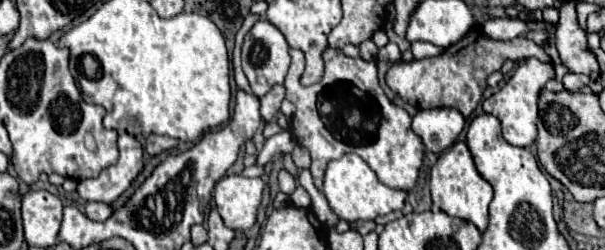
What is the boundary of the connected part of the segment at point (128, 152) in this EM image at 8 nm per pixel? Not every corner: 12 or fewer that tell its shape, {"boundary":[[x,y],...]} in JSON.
{"boundary":[[120,133],[120,157],[78,181],[86,201],[114,203],[142,173],[142,145]]}

